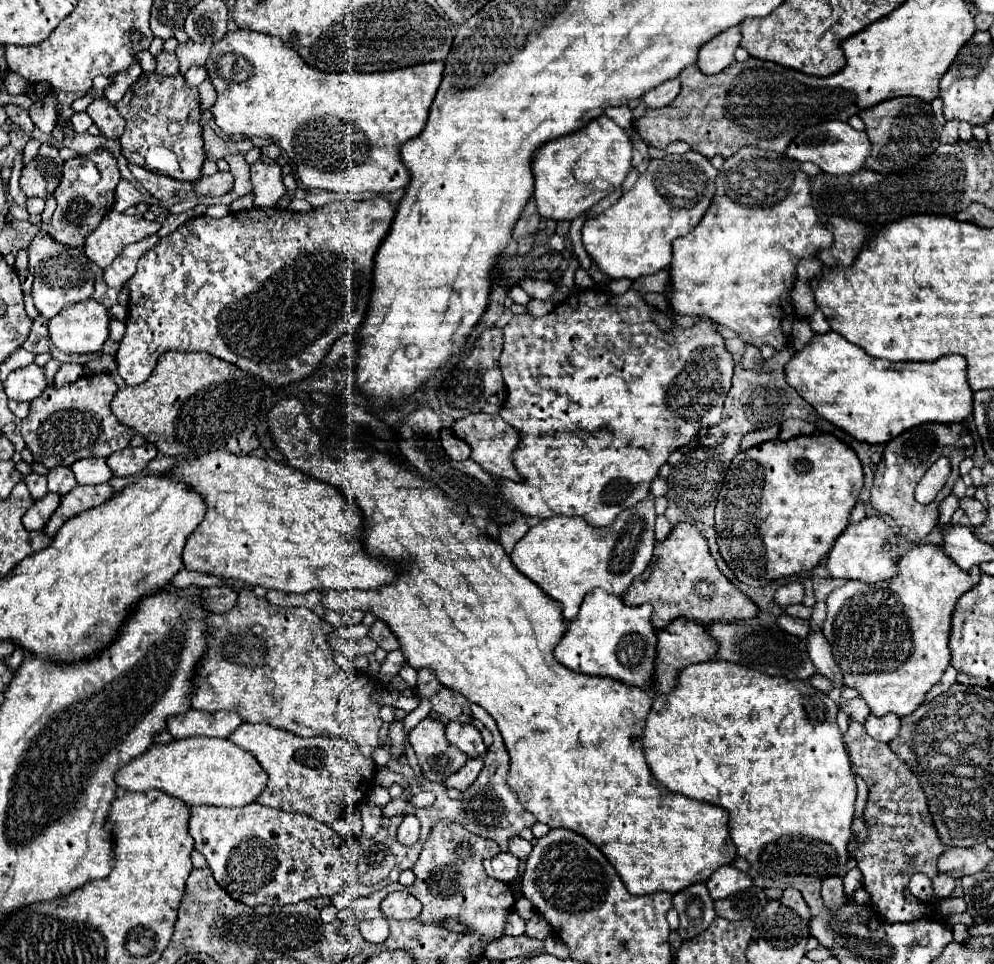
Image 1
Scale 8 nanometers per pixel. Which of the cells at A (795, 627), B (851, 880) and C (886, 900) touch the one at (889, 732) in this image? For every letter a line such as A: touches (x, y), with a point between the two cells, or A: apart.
A: apart
B: apart
C: touches (873, 737)

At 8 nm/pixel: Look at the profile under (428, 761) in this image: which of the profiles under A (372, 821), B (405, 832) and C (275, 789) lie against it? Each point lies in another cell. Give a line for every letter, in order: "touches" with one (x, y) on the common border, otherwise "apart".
A: apart
B: apart
C: apart

